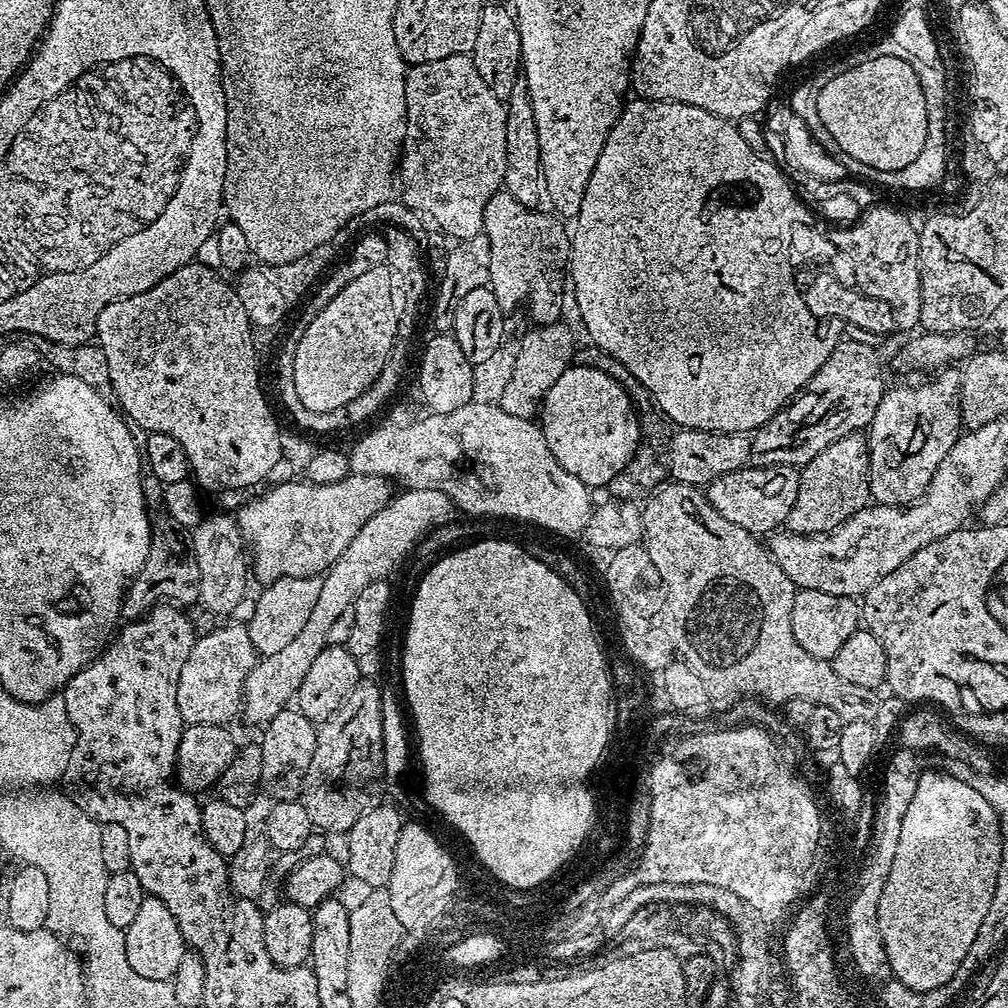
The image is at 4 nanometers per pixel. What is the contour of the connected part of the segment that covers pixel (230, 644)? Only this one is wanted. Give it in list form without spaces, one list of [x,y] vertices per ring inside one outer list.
[[[243,623],[224,624],[205,636],[203,633],[190,650],[190,658],[186,658],[178,678],[178,714],[182,714],[185,725],[231,725],[231,720],[241,715],[244,683],[257,659],[256,647]]]

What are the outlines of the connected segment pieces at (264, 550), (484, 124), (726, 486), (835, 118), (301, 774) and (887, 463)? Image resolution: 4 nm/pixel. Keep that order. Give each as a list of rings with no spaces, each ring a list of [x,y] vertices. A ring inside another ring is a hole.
[[[349,474],[329,484],[300,480],[265,487],[261,496],[246,501],[234,512],[250,553],[251,575],[256,575],[261,585],[273,584],[284,576],[302,578],[327,572],[342,550],[354,542],[354,534],[358,534],[378,510],[385,508],[390,499],[389,481],[382,476]]]
[[[471,55],[438,58],[438,62],[414,64],[406,71],[406,134],[398,157],[398,192],[406,206],[423,214],[453,241],[483,233],[486,202],[501,191],[506,170],[505,105],[482,82]]]
[[[791,464],[769,468],[745,466],[711,480],[706,485],[706,495],[710,506],[718,510],[722,518],[734,522],[734,526],[742,526],[742,530],[753,534],[772,534],[787,525],[790,510],[794,510],[794,502],[798,502],[799,485],[800,473]]]
[[[900,54],[875,58],[874,61],[865,62],[862,66],[855,66],[853,69],[846,70],[844,74],[839,74],[836,78],[831,79],[831,81],[822,88],[821,94],[818,95],[817,108],[818,114],[821,115],[821,125],[826,126],[826,129],[829,130],[830,138],[835,144],[835,147],[839,149],[839,151],[844,151],[850,159],[857,160],[860,164],[865,164],[868,170],[902,170],[904,166],[909,165],[914,158],[917,158],[923,149],[923,143],[926,141],[926,98],[922,98],[919,71],[917,71],[916,68],[912,69],[911,66],[913,67],[913,65]]]
[[[292,706],[282,709],[273,720],[263,725],[264,737],[259,737],[258,740],[262,750],[262,788],[265,793],[269,792],[272,795],[273,801],[301,799],[307,767],[310,766],[310,760],[314,755],[317,729],[313,721],[307,720],[299,710]]]
[[[949,366],[937,371],[929,384],[917,388],[889,387],[885,391],[866,429],[868,494],[875,503],[907,506],[924,495],[938,466],[942,466],[942,458],[950,454],[950,446],[962,435],[961,379],[961,369]]]

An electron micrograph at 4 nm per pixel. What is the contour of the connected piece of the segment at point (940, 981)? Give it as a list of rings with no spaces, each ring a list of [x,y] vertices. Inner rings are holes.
[[[944,770],[923,771],[919,775],[914,798],[902,818],[898,850],[878,906],[878,922],[892,975],[905,987],[915,993],[924,993],[946,985],[956,975],[990,910],[1002,848],[1000,820],[995,810],[967,780],[950,776]]]

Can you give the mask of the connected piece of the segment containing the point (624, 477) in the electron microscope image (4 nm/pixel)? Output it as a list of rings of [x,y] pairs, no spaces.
[[[590,342],[585,345],[577,347],[575,354],[572,356],[572,364],[575,367],[602,370],[603,373],[609,374],[610,377],[614,378],[616,382],[623,386],[639,418],[640,435],[642,437],[641,444],[636,448],[635,454],[631,456],[630,462],[610,480],[606,486],[606,490],[618,502],[641,501],[644,497],[651,495],[652,492],[661,487],[668,476],[667,463],[661,456],[667,449],[670,435],[669,429],[666,430],[666,426],[668,427],[667,421],[663,418],[654,396],[650,394],[646,386],[642,386],[638,382],[638,378],[634,377],[622,362],[619,362],[613,355],[607,354],[606,351],[602,350],[596,344]]]

